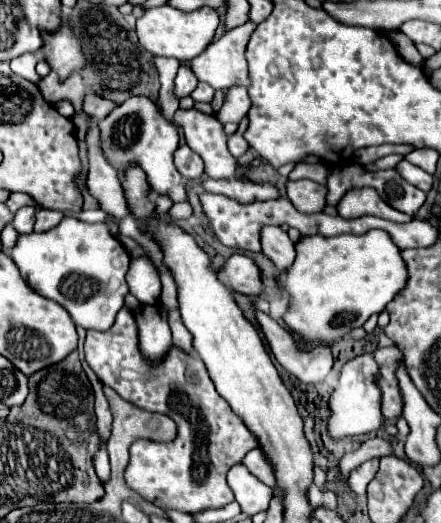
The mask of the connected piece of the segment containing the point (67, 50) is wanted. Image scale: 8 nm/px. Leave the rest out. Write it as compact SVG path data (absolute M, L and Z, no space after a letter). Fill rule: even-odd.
M62 16L62 26L58 26L56 32L44 32L42 38L44 44L38 56L48 62L50 70L58 74L60 82L70 78L72 72L80 72L84 68L80 38L72 34L72 28L68 26L68 16Z

